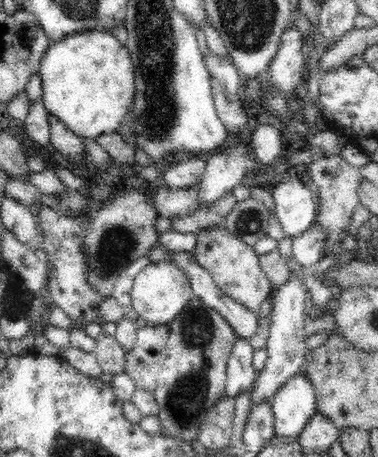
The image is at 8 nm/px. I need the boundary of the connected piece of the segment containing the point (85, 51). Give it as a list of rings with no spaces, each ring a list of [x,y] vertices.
[[[86,30],[66,36],[64,40],[52,41],[50,48],[42,57],[39,70],[42,77],[42,100],[48,113],[58,117],[74,135],[96,139],[105,132],[121,132],[121,123],[134,102],[136,79],[134,61],[130,58],[128,47],[120,44],[108,30]]]

